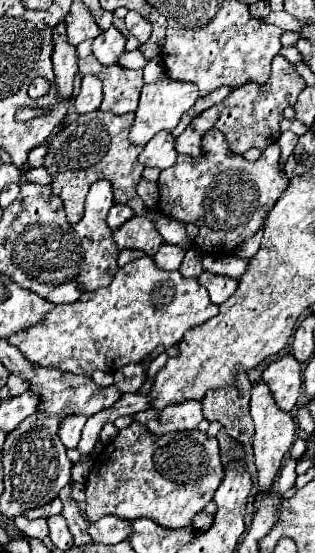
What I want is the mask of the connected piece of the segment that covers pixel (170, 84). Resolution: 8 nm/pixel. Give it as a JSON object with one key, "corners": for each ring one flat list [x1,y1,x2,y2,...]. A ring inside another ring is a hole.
{"corners":[[169,77,163,79,163,81,157,81,157,83,143,85,139,107,137,107,137,113,135,113,135,123,129,131,129,143,131,145,145,145,159,131,171,133,177,127,183,113,187,113,193,107,197,97,199,97,199,89,193,83,171,81]]}

